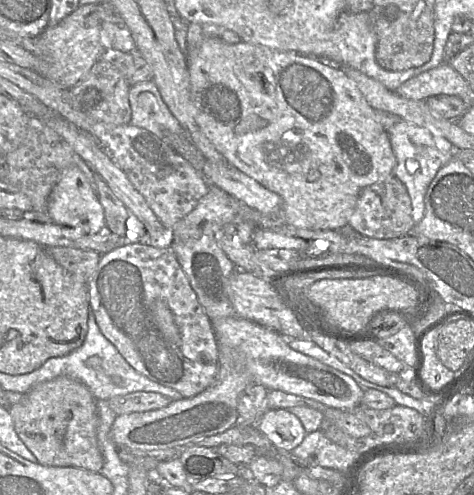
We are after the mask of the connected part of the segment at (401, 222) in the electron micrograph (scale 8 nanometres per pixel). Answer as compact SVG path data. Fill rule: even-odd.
M390 176L362 190L348 226L366 237L392 239L408 234L414 224L407 189L397 177Z

